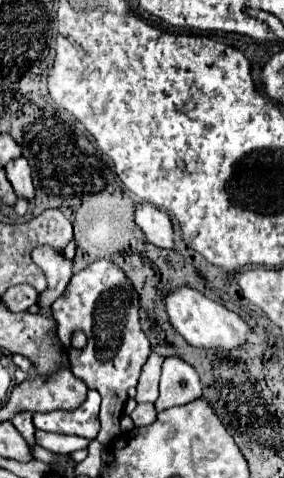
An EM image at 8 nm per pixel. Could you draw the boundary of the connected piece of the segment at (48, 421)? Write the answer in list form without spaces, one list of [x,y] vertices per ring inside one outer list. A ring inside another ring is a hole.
[[[88,390],[86,400],[74,410],[36,412],[34,426],[44,432],[76,434],[92,440],[98,434],[98,410],[100,410],[100,394],[96,390]]]

